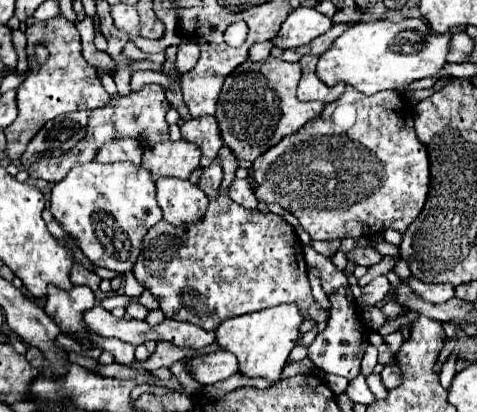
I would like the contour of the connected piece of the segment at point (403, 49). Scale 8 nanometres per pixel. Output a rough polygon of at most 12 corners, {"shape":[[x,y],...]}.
{"shape":[[359,22],[319,56],[327,86],[371,96],[435,76],[451,34]]}

